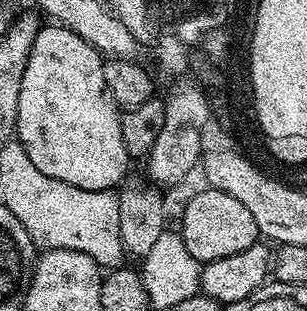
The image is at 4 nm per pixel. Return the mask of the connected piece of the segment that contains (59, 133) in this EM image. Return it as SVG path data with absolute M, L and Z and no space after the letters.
M59 23L45 24L34 39L26 75L22 75L22 95L18 95L16 137L26 155L30 155L30 163L34 163L42 175L70 183L70 187L82 187L82 191L115 190L127 175L130 164L126 143L122 143L121 110L106 87L104 62L99 50L74 31Z

